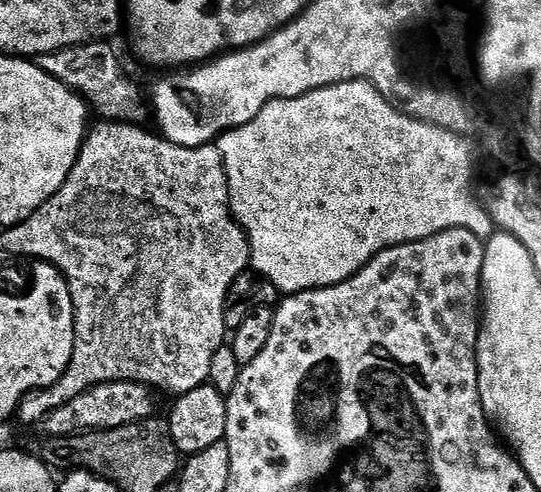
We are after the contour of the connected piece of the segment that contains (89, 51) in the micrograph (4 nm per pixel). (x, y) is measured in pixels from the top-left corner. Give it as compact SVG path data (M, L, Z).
M106 40L85 42L79 46L69 46L60 52L48 52L36 59L38 67L48 76L60 80L68 88L72 88L81 96L91 111L98 113L97 117L112 122L129 122L131 124L145 123L148 118L148 106L142 103L142 90L126 75L122 62L116 51Z

